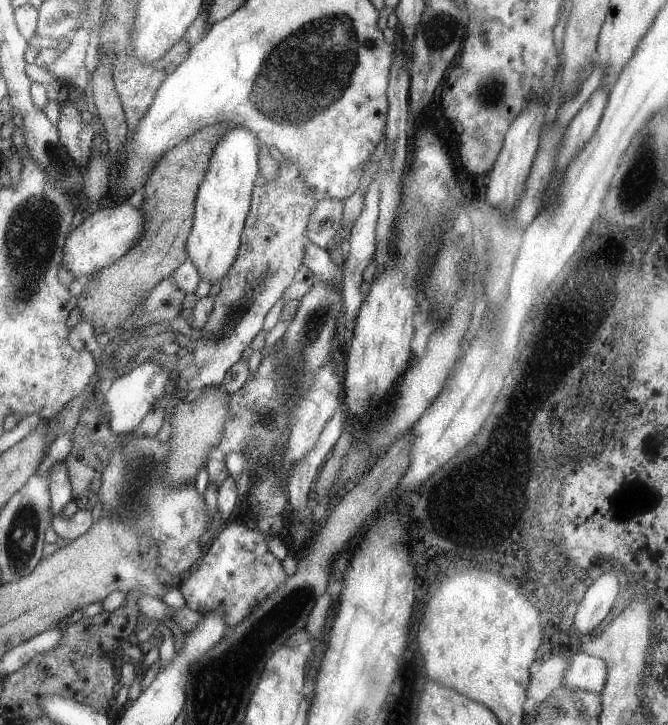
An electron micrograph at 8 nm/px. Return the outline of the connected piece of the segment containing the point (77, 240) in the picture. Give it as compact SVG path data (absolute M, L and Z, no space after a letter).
M125 202L112 208L101 207L68 234L67 245L64 246L64 262L62 266L74 274L74 278L85 281L98 270L114 265L128 250L136 246L143 238L144 211L134 208Z

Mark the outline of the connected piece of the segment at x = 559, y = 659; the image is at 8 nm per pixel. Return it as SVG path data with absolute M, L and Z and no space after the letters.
M554 655L550 660L542 661L541 664L537 665L537 670L532 673L528 698L536 700L537 705L539 705L562 684L564 670L566 670L566 656Z

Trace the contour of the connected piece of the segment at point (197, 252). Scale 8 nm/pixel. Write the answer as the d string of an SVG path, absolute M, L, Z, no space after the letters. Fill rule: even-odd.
M234 126L216 145L211 166L207 170L195 200L195 222L188 246L190 260L196 264L201 280L216 284L228 272L238 256L243 229L251 210L250 194L258 176L256 134L244 126Z

